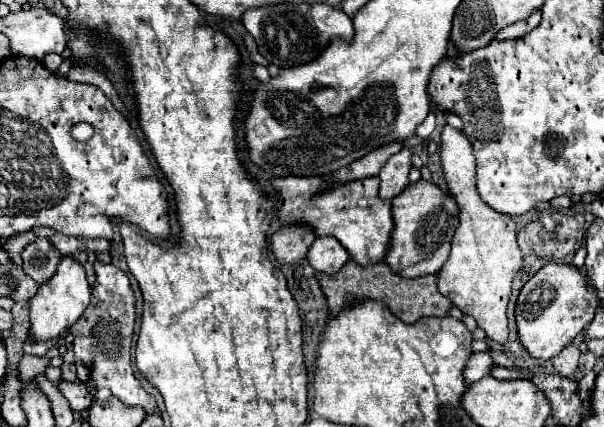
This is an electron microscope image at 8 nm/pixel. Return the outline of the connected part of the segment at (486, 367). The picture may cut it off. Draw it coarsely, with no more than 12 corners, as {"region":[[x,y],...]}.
{"region":[[490,352],[472,354],[464,368],[466,382],[490,374],[494,360]]}

